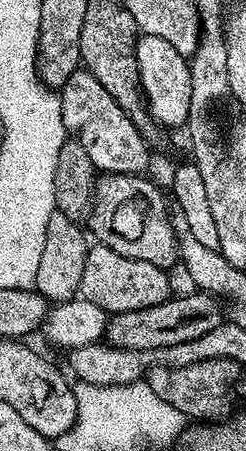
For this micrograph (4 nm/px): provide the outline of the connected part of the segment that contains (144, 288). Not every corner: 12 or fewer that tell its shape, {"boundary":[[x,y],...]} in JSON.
{"boundary":[[97,242],[80,299],[107,314],[170,299],[166,269]]}

